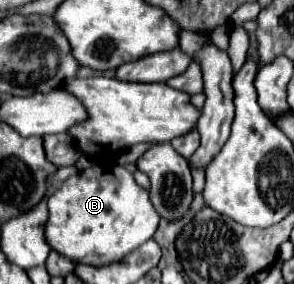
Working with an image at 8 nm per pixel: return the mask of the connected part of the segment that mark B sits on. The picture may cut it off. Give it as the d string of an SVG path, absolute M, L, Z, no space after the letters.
M93 165L67 177L47 199L47 207L47 243L71 261L95 267L123 259L123 255L151 239L159 225L149 191L137 185L133 175L121 165Z

